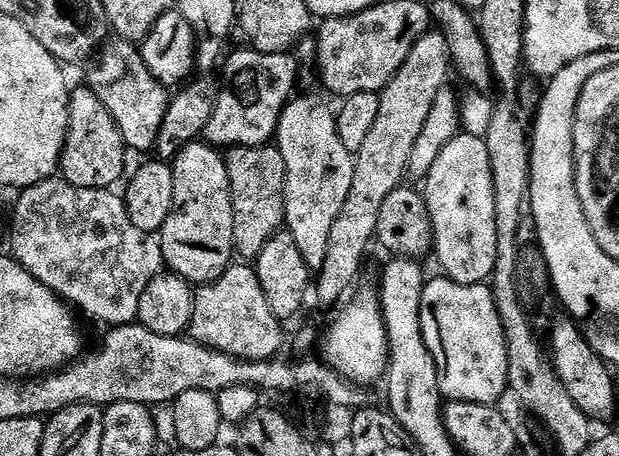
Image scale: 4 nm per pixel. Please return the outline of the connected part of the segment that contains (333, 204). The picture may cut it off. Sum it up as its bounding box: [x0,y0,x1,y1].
[273,95,355,269]

